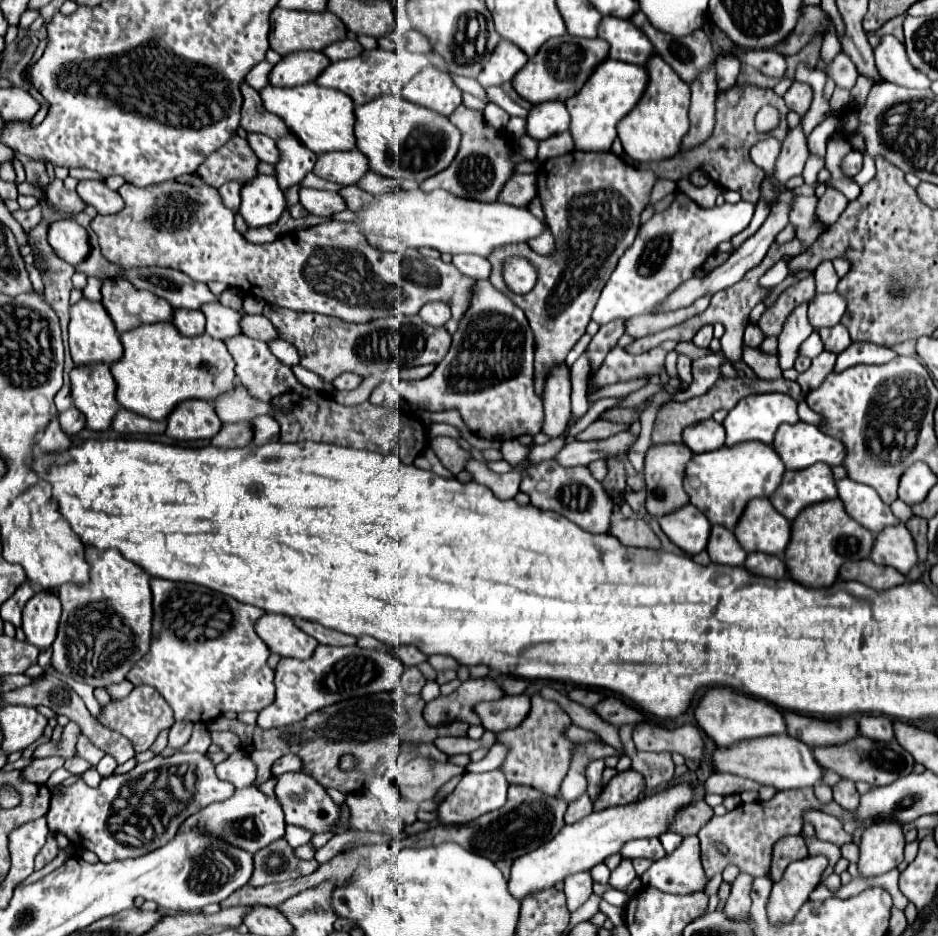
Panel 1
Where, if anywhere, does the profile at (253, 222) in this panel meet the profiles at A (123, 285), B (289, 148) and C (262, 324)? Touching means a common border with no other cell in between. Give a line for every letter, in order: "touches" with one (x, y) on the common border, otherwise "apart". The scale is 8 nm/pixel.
A: apart
B: touches (278, 185)
C: apart

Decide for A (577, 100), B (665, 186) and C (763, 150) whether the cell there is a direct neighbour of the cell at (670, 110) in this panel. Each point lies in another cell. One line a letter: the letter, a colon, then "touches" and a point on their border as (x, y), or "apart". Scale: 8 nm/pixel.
A: touches (635, 104)
B: apart
C: apart

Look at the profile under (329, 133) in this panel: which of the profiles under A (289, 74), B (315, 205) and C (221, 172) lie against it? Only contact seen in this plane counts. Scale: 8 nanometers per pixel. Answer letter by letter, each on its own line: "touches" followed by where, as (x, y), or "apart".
A: touches (290, 86)
B: apart
C: apart

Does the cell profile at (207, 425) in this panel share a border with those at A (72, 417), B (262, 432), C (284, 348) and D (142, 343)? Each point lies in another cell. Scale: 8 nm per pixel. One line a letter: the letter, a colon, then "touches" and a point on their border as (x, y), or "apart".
A: apart
B: apart
C: apart
D: touches (186, 400)

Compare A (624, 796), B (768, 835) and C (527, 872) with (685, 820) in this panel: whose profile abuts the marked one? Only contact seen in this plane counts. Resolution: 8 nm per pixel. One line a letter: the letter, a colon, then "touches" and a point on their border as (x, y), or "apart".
A: apart
B: touches (704, 825)
C: touches (683, 808)

